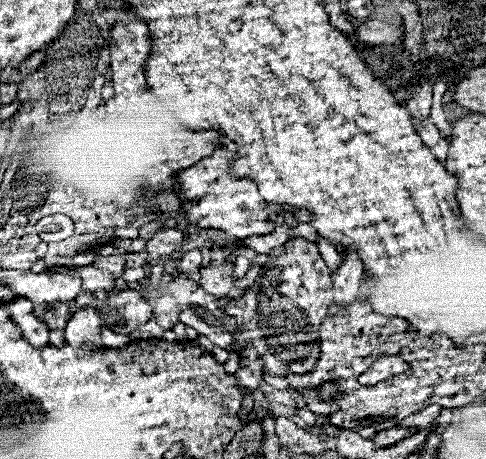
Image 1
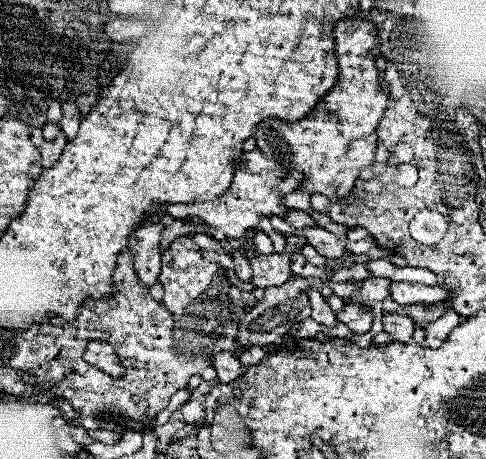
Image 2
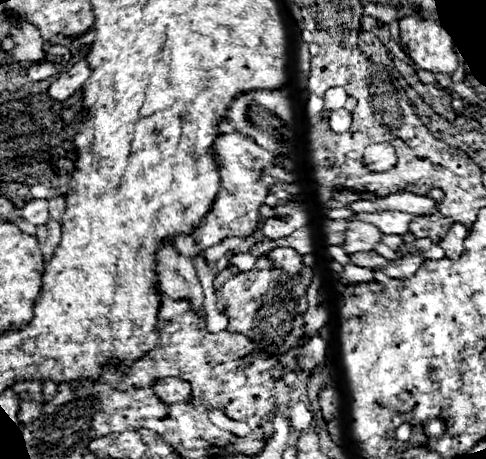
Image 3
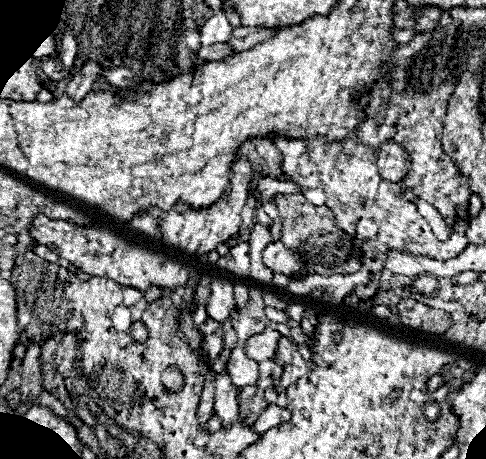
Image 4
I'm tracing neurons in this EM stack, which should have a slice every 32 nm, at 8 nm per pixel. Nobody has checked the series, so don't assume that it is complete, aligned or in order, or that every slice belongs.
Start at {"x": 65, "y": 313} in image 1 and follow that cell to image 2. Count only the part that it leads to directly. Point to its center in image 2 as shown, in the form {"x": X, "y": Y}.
{"x": 421, "y": 316}

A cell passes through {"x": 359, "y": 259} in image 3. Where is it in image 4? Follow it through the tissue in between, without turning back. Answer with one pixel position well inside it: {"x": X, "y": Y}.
{"x": 285, "y": 352}

